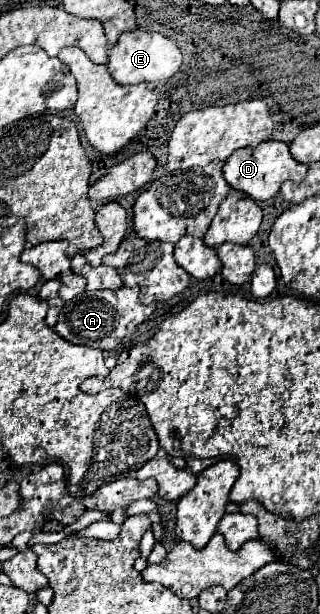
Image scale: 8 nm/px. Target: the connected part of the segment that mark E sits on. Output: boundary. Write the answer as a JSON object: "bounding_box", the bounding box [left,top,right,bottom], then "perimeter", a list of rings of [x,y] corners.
{"bounding_box":[108,31,182,85],"perimeter":[[[128,31],[122,33],[118,43],[108,49],[108,71],[120,85],[136,85],[142,81],[166,81],[170,79],[182,65],[182,53],[178,45],[164,37],[162,33],[152,31]]]}

